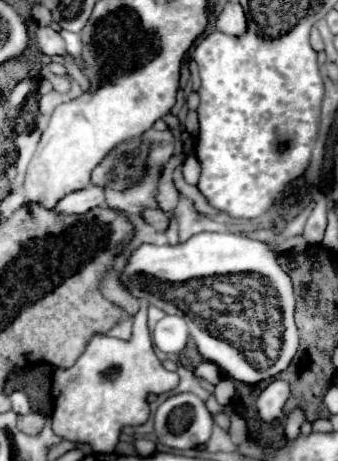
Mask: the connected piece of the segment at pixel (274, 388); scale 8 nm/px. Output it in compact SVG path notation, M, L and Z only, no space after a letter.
M275 379L273 383L269 383L267 389L257 399L259 417L267 423L279 419L283 415L283 405L285 405L287 397L289 397L289 385L285 381Z

